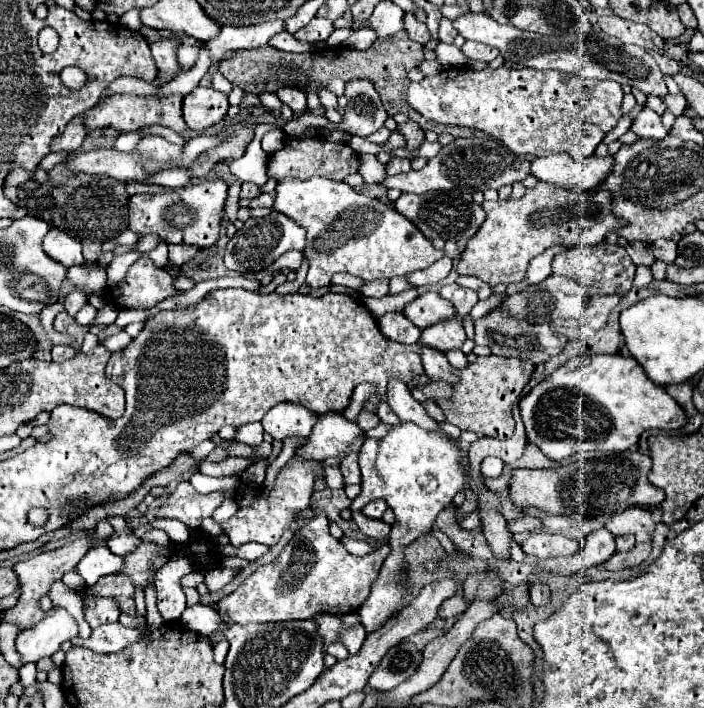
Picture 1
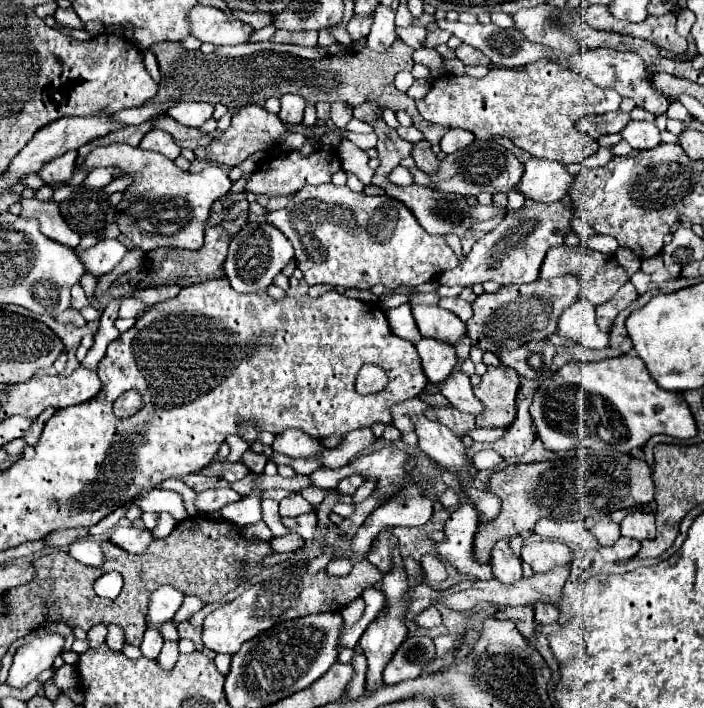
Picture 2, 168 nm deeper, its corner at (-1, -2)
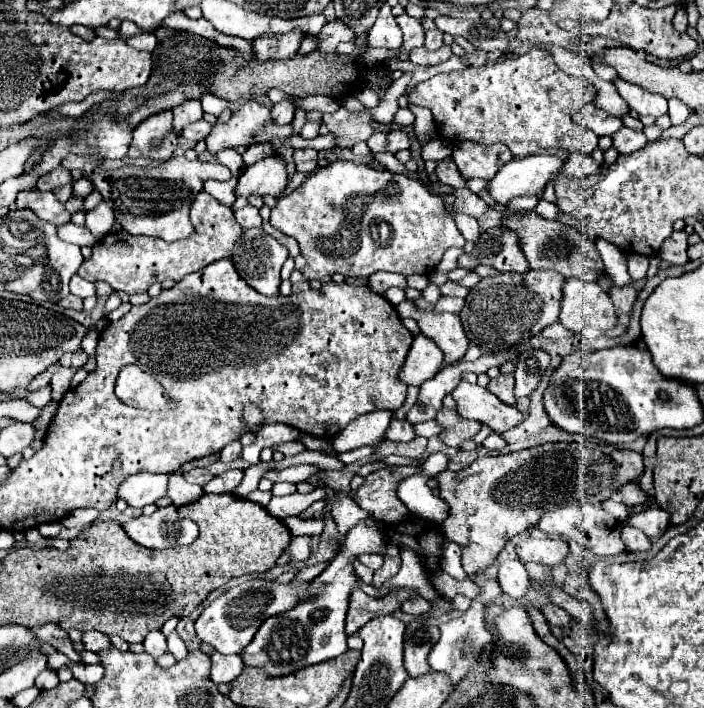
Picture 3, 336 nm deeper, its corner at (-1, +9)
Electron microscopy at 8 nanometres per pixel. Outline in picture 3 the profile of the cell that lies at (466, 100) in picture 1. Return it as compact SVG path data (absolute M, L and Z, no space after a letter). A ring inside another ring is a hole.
M533 47L525 55L505 57L477 69L439 73L419 83L409 93L409 103L427 107L433 113L437 133L449 143L505 143L515 157L523 157L535 155L539 149L591 153L597 147L597 135L575 123L573 115L591 103L595 93L587 79L563 73L545 49Z

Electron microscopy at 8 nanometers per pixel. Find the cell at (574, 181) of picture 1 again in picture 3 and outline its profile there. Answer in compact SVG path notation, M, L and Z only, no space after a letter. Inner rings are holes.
M529 155L513 157L511 163L505 163L499 173L489 181L489 195L507 205L513 197L523 195L541 195L545 185L551 181L551 175L563 167L563 161L555 155Z

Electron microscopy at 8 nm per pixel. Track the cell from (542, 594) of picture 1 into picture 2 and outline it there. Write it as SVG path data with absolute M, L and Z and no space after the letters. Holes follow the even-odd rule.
M539 602L539 604L533 604L535 608L535 620L539 624L549 624L549 622L555 622L557 616L559 616L559 610L555 604L547 604L547 602Z

